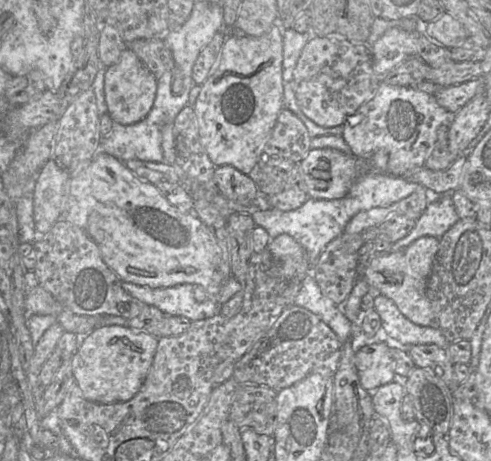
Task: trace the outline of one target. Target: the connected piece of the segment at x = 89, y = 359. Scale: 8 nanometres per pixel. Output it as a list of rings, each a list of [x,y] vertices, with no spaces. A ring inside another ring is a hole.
[[[97,326],[81,337],[71,360],[73,376],[83,397],[99,404],[126,402],[133,398],[151,367],[158,340],[128,326]]]

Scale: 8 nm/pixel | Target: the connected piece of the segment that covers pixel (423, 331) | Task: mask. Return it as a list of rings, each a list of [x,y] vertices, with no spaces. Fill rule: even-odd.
[[[384,295],[374,297],[374,309],[381,319],[382,335],[393,344],[412,346],[434,344],[446,348],[449,342],[440,328],[419,326],[407,319],[396,304]]]

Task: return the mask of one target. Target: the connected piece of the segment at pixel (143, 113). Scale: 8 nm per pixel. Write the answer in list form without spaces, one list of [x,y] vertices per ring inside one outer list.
[[[127,47],[119,60],[107,67],[104,87],[109,115],[114,122],[131,125],[143,120],[150,112],[156,96],[157,79]]]

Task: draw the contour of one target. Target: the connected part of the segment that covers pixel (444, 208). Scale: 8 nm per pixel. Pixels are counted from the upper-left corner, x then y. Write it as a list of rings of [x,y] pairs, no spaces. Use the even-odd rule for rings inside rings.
[[[433,194],[410,233],[385,250],[386,254],[401,251],[424,236],[440,239],[458,220],[451,194]]]

